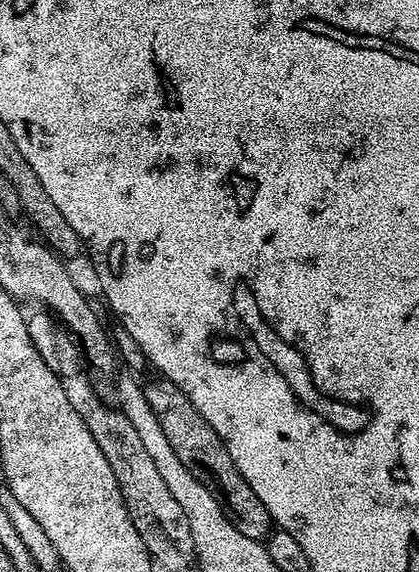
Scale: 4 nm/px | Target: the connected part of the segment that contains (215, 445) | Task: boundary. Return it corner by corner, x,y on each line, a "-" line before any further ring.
156,380
144,386
145,398
151,411
155,411
155,419
159,419
159,427
163,427
163,435
167,435
167,443
171,443
175,455
179,455
179,463
183,463
183,467
187,467
187,471
191,471
191,475
195,475
195,479
199,479
199,483
203,483
203,487
215,495
215,503
219,503
223,515
227,515
235,531
247,535
247,539
252,541
268,542
274,528
271,515
267,507
263,507
259,495
251,491
247,479
239,475
239,467
235,467
223,439
215,435
215,427
211,427
211,423
207,423
207,419
195,411
195,403
191,403
191,399
187,399
187,395
183,395
175,383

